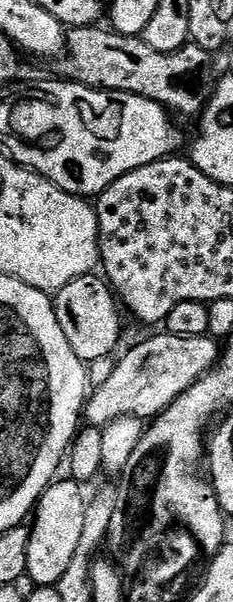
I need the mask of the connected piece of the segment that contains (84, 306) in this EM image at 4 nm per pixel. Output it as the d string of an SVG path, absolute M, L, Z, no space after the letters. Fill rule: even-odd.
M90 274L67 282L67 286L55 294L53 309L57 311L59 326L63 326L63 334L78 358L85 361L88 356L93 356L99 360L114 355L121 340L122 309L113 289L100 275Z

